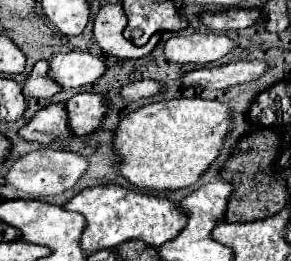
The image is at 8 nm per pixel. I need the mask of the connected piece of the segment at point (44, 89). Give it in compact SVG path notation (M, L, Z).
M37 61L37 65L33 67L31 75L23 85L25 97L53 97L59 91L61 91L59 83L55 83L55 79L49 77L49 63Z

